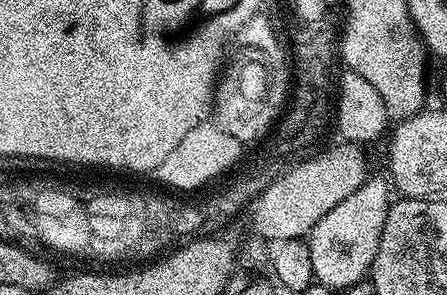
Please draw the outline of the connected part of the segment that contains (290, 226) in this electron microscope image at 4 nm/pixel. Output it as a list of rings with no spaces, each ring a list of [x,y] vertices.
[[[342,141],[340,145],[333,146],[330,150],[325,150],[322,154],[317,154],[314,158],[299,163],[298,166],[290,165],[256,198],[251,206],[251,211],[253,210],[252,233],[256,237],[266,240],[304,239],[309,230],[315,228],[315,224],[319,224],[319,220],[323,220],[323,216],[327,216],[327,212],[331,212],[331,208],[335,208],[335,204],[339,204],[339,200],[351,196],[351,192],[355,192],[355,188],[359,188],[365,183],[367,177],[365,154],[361,151],[364,149],[360,145],[347,141]]]

